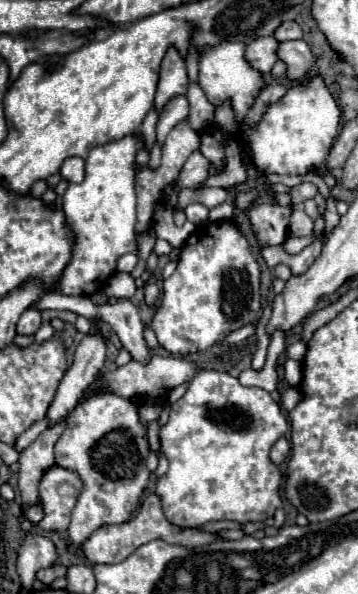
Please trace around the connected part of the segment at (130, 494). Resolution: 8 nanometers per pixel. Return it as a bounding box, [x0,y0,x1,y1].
[54,392,150,546]

